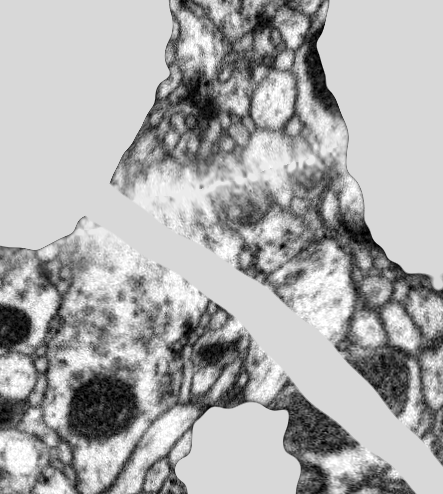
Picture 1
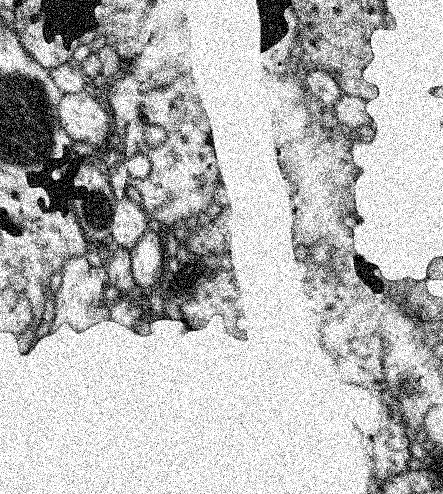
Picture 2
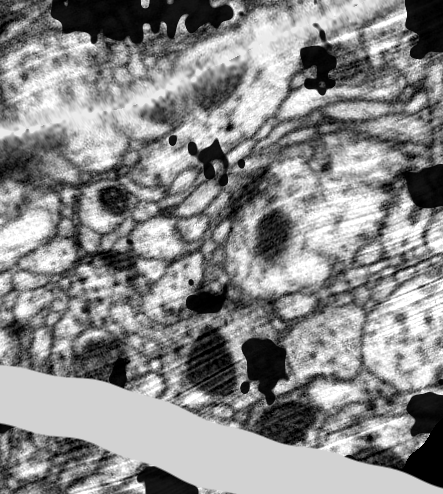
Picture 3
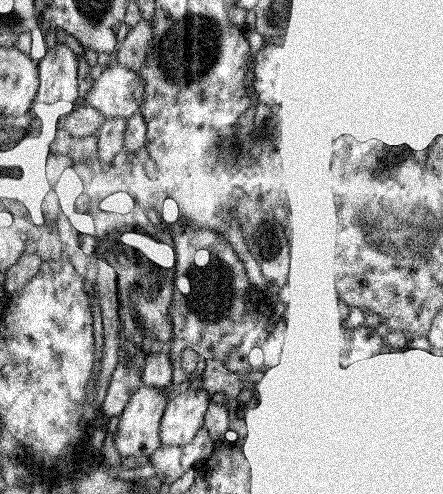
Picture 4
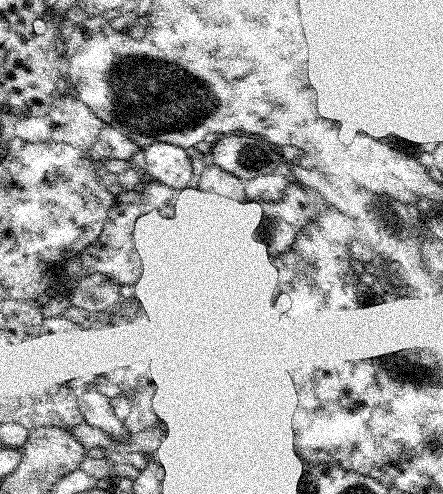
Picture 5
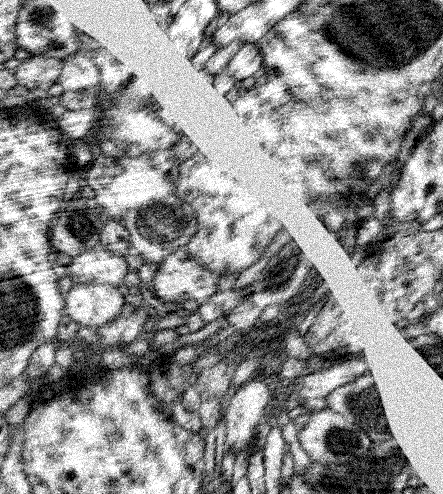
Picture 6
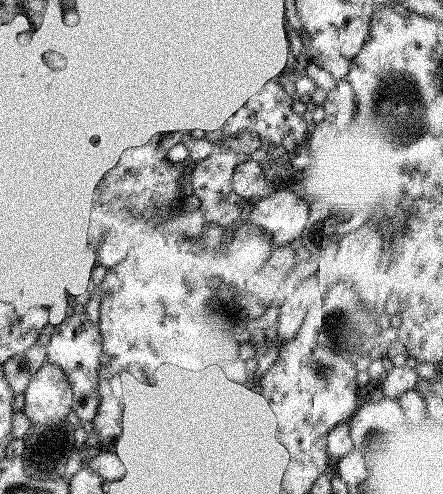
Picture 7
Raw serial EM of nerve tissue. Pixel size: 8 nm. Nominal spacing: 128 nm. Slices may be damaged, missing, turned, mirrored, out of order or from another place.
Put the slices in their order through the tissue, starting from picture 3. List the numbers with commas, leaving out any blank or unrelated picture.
3, 7, 2, 5, 1, 6, 4

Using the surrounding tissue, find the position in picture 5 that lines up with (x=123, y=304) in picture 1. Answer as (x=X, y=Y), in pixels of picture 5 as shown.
(x=343, y=409)

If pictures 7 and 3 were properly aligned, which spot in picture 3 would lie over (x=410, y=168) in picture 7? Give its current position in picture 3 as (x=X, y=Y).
(x=27, y=167)

